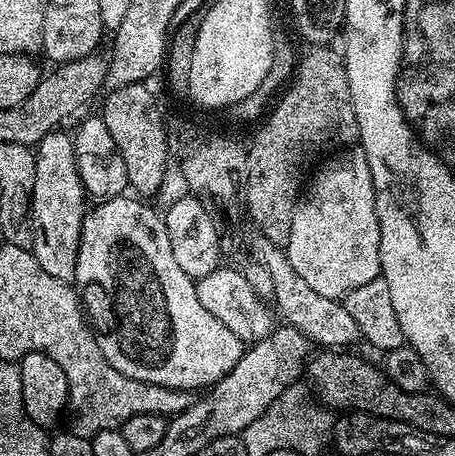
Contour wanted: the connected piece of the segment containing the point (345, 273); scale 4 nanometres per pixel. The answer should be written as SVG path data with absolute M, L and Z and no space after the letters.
M360 149L339 150L313 172L298 208L294 211L292 233L284 250L292 269L296 269L296 273L304 277L308 286L316 289L320 297L341 300L348 293L352 293L352 289L381 276L380 225L372 185L372 169L368 169L368 157Z

